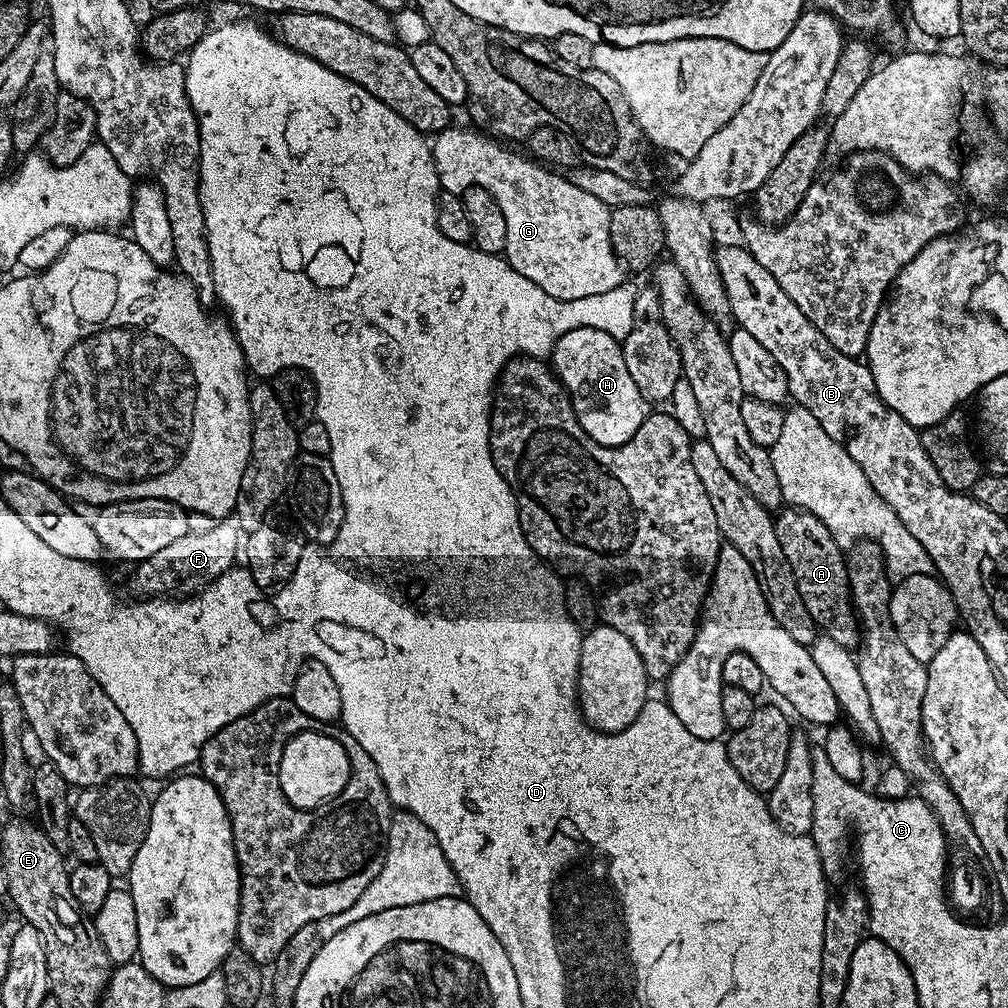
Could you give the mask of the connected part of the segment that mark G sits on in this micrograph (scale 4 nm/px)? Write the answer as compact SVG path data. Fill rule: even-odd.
M456 127L435 133L431 141L441 189L462 194L477 184L494 194L506 217L503 255L518 274L530 278L534 286L542 286L546 294L559 300L606 294L606 290L625 283L625 269L614 254L614 246L610 246L611 209L604 202L574 186L567 175L559 176L559 171L549 170L527 155L500 149L495 139L479 131ZM596 216L600 224L596 224Z

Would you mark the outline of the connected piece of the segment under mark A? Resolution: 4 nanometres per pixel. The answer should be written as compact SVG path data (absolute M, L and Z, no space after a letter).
M790 506L781 509L775 515L774 522L782 554L786 555L790 563L795 584L811 620L823 635L833 638L834 642L844 648L855 649L859 645L861 631L855 608L852 607L844 550L834 542L830 530L809 512Z

